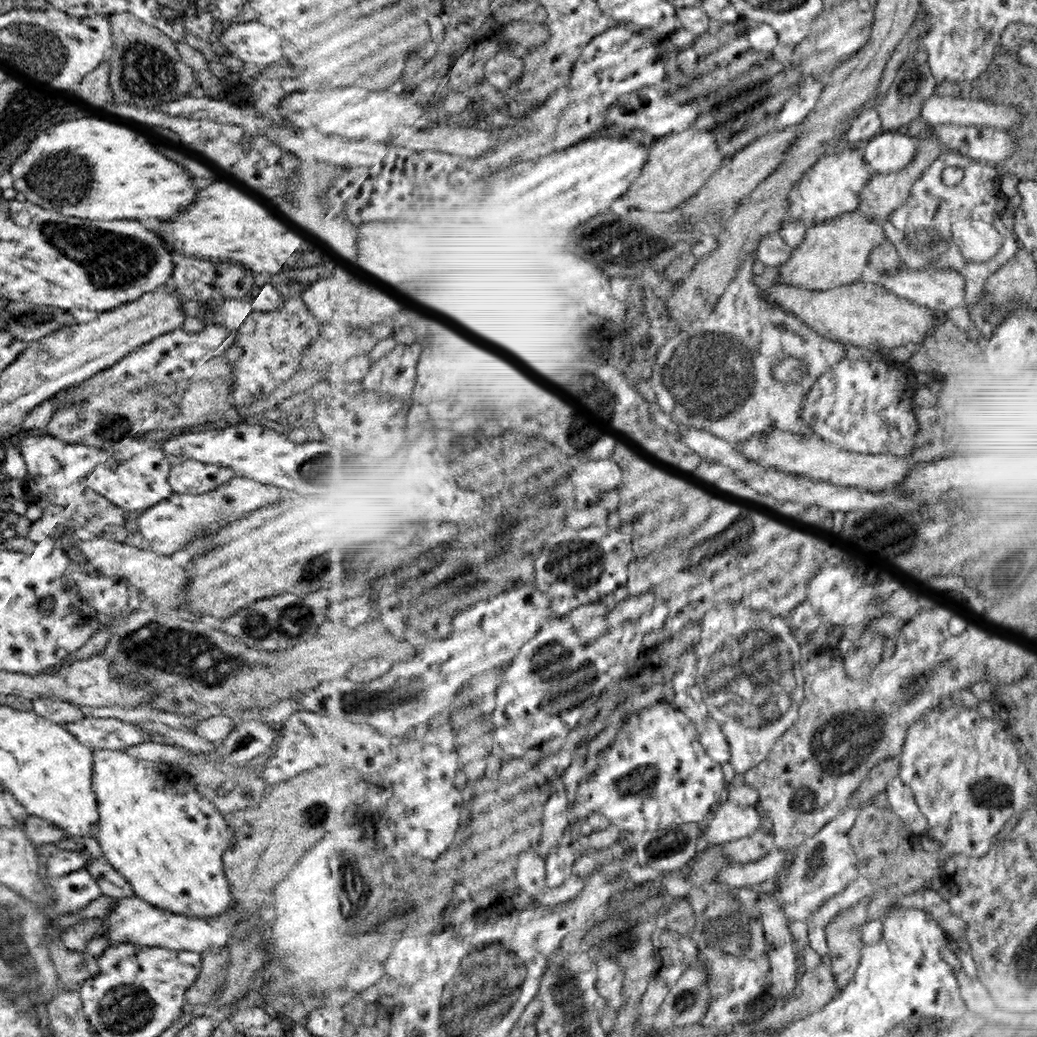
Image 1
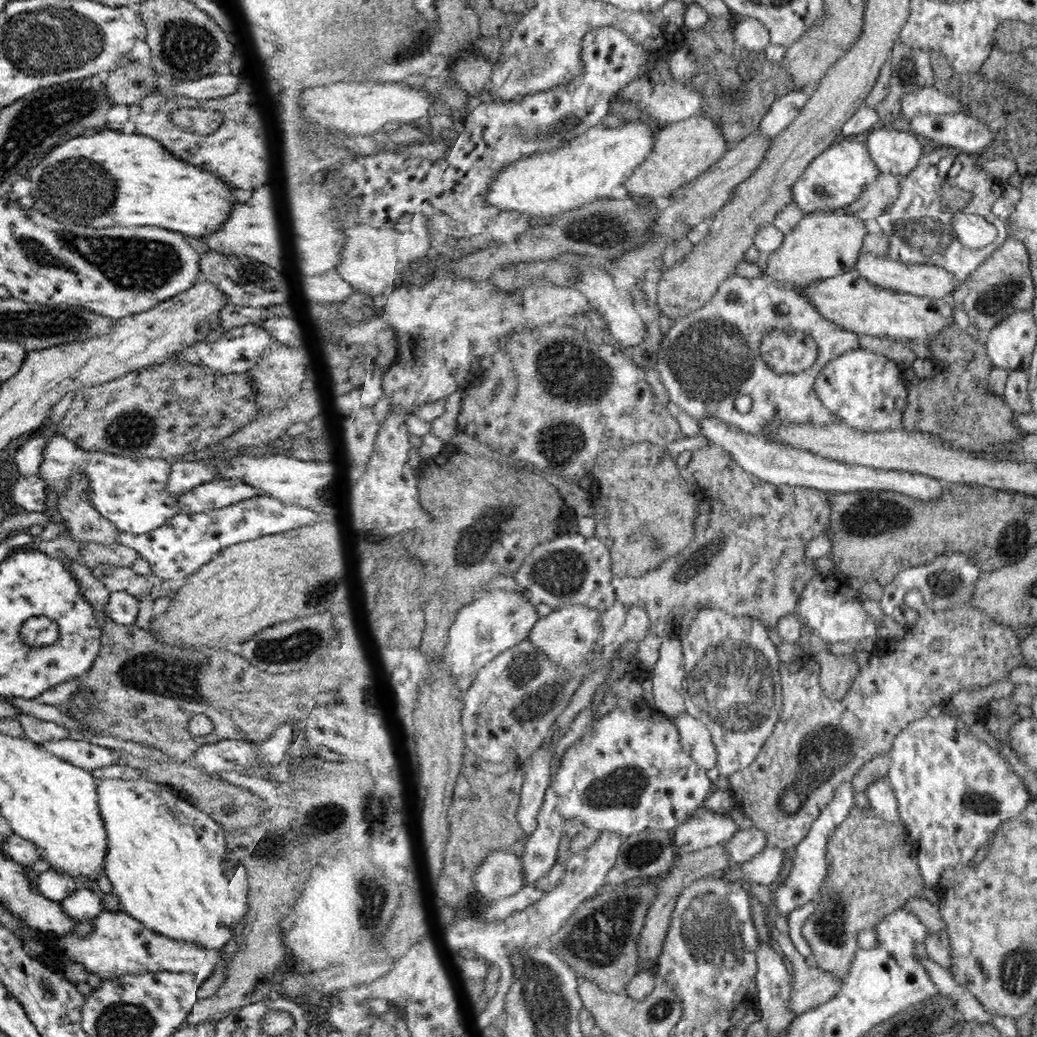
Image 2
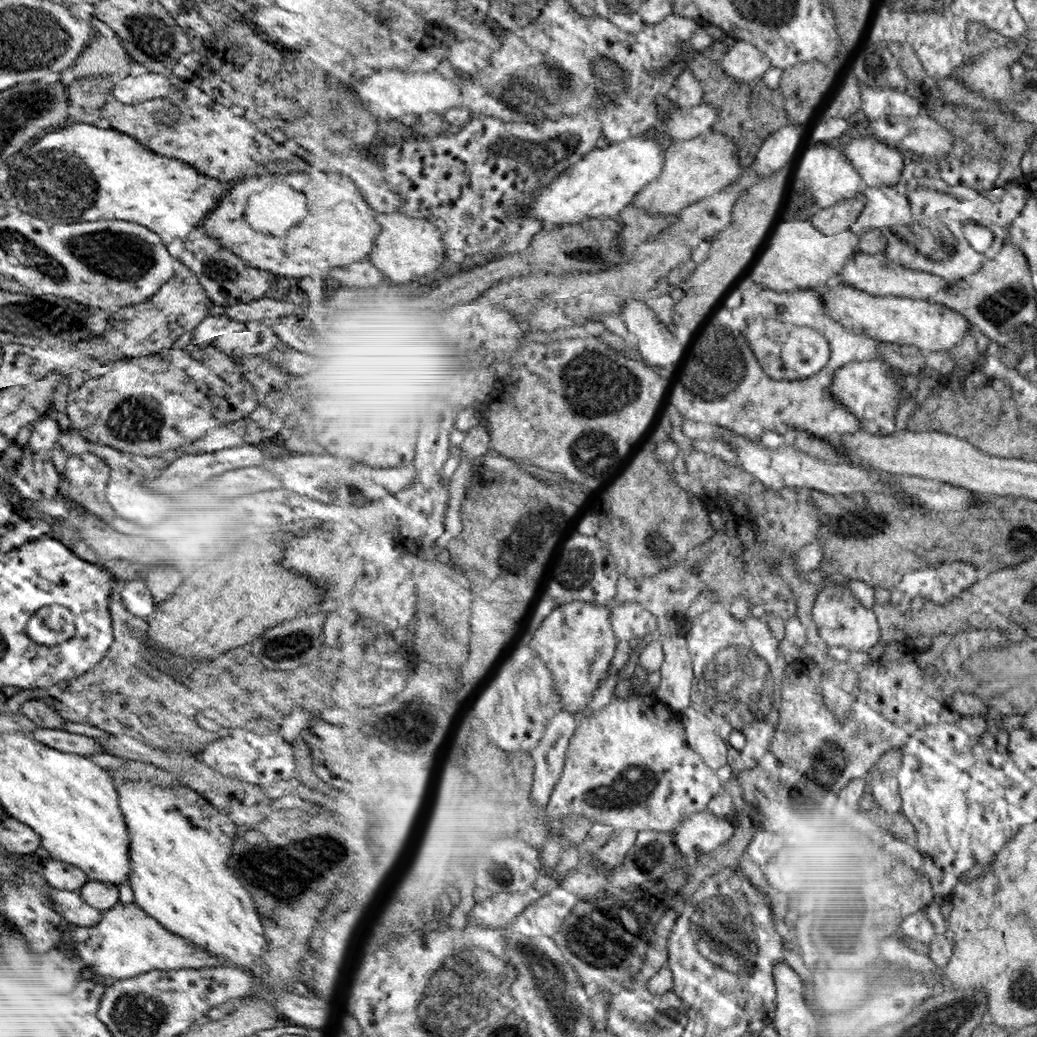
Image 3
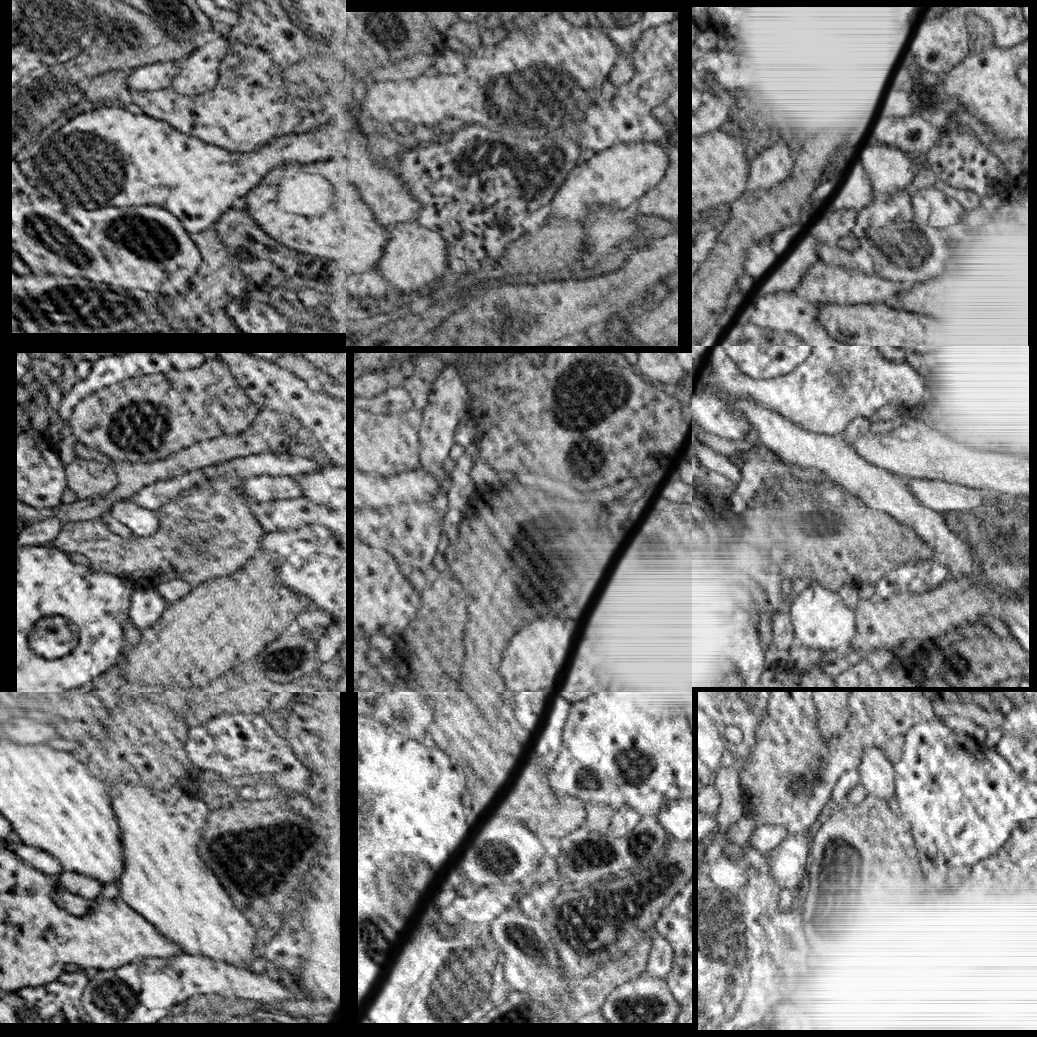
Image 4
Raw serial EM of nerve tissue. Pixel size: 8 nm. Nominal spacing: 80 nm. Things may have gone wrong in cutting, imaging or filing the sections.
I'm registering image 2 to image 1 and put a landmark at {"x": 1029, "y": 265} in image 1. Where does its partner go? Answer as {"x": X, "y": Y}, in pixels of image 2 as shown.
{"x": 1027, "y": 257}

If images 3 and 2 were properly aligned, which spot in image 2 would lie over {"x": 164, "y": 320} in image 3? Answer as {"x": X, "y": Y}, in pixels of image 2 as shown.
{"x": 191, "y": 323}

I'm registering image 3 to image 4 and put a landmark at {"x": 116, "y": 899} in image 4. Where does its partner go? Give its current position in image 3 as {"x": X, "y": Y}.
{"x": 136, "y": 912}

